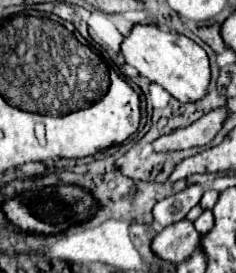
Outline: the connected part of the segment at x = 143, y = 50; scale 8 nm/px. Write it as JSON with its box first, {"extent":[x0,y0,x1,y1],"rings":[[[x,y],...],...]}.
{"extent":[120,24,210,102],"rings":[[[152,24],[134,26],[130,34],[122,40],[120,54],[124,56],[126,64],[134,66],[140,72],[140,76],[160,84],[166,92],[170,92],[170,96],[174,96],[180,102],[194,102],[206,94],[210,82],[208,56],[202,46],[178,32],[164,32]]]}

